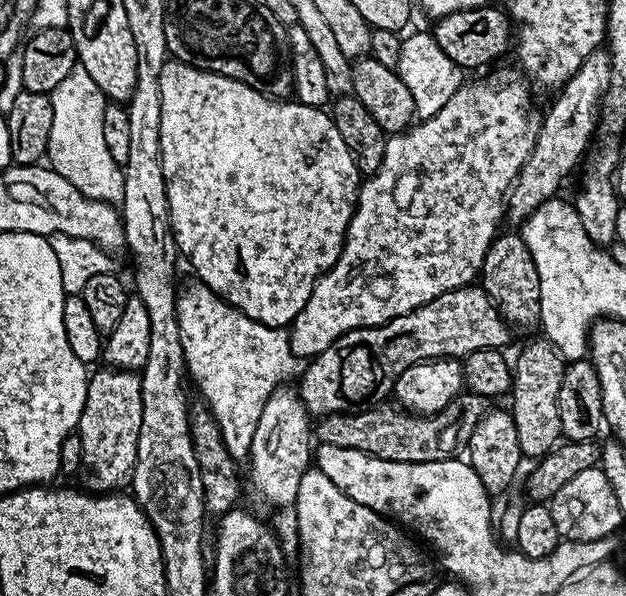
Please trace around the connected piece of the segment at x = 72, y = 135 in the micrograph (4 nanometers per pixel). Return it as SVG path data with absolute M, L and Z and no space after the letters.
M75 66L68 78L49 93L49 97L52 102L52 134L46 151L49 167L68 178L80 194L102 200L105 204L121 205L123 165L117 164L112 154L108 154L108 142L104 142L104 110L108 101L100 86L92 82L88 70Z

